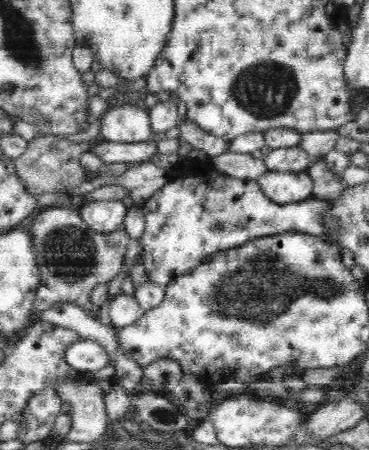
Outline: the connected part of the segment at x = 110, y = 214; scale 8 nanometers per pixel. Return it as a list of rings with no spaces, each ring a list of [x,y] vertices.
[[[121,200],[87,201],[78,211],[92,230],[111,233],[122,226],[127,209]]]

